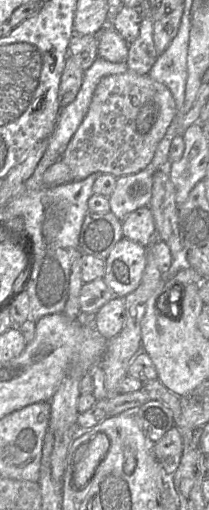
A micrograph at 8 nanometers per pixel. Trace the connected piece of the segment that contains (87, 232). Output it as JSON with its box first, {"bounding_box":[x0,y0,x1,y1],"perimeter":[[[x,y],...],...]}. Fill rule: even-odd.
{"bounding_box":[79,211,122,260],"perimeter":[[[89,211],[81,227],[79,249],[82,254],[105,260],[122,238],[122,221],[111,211],[107,213]]]}

